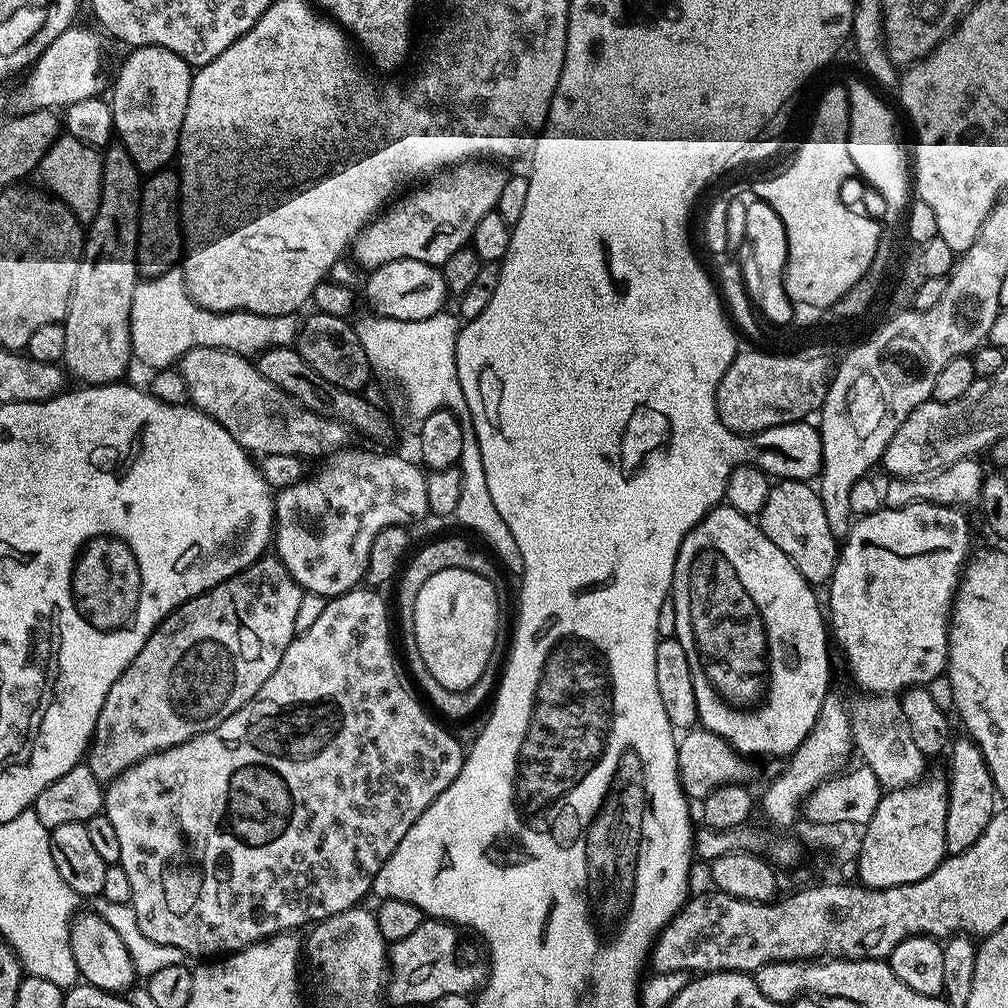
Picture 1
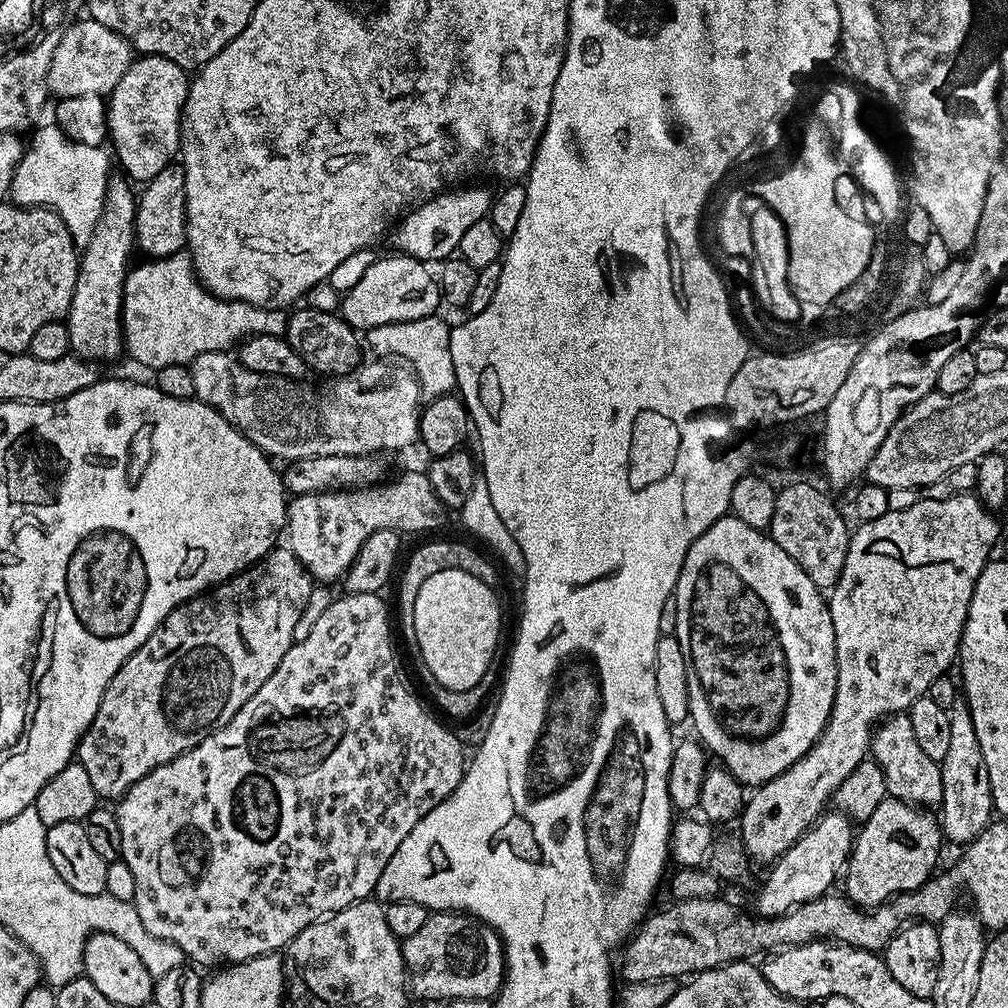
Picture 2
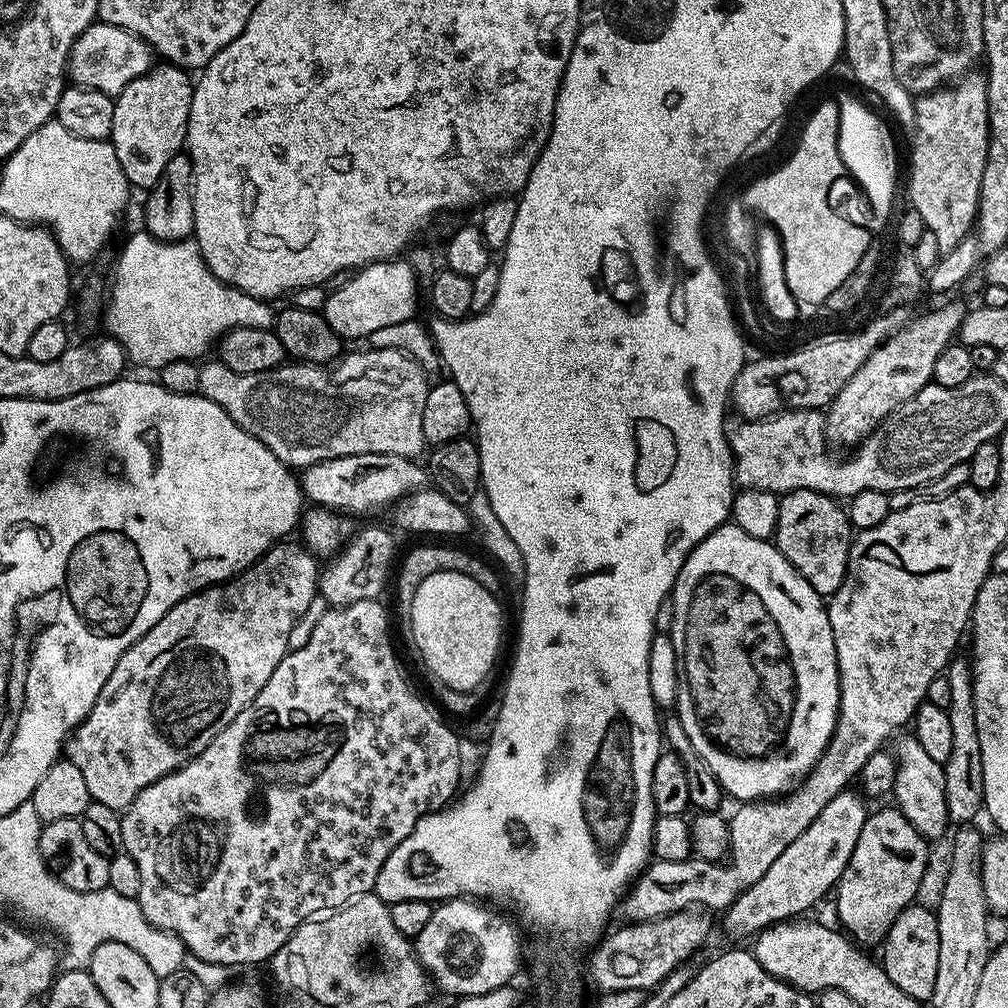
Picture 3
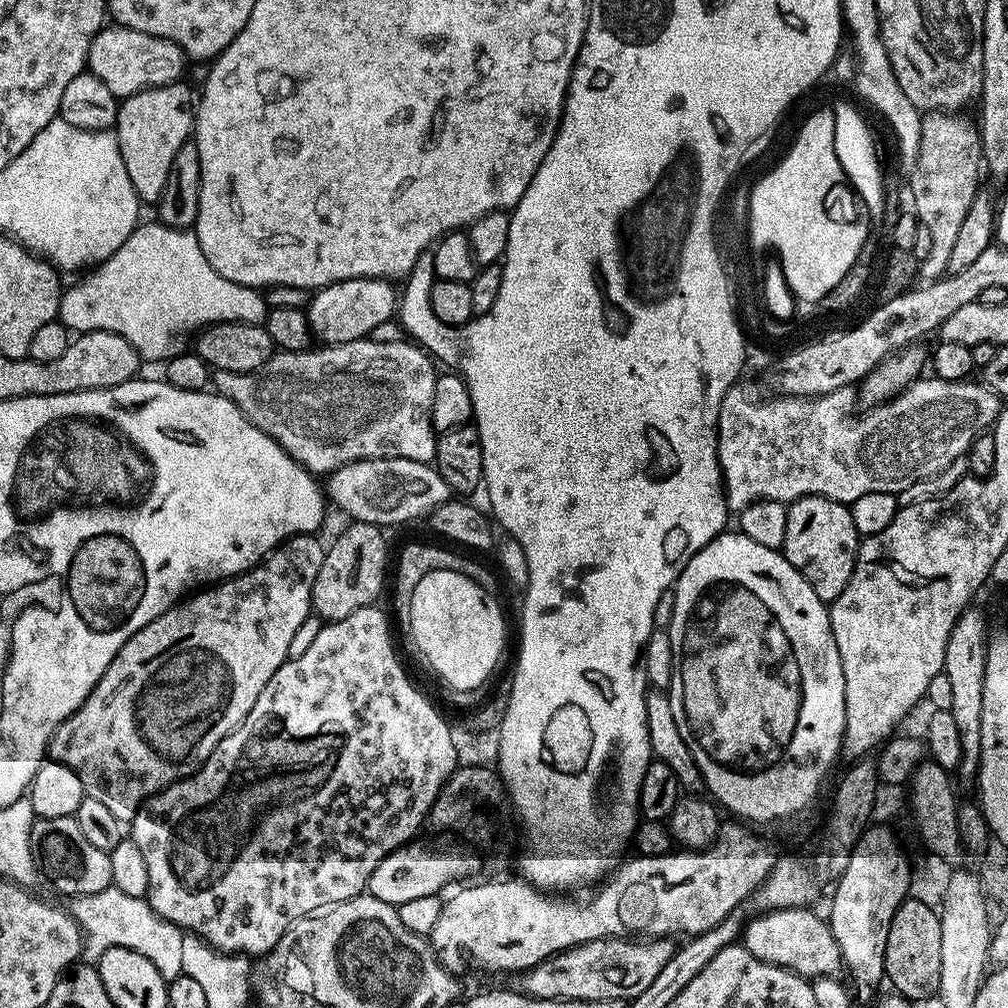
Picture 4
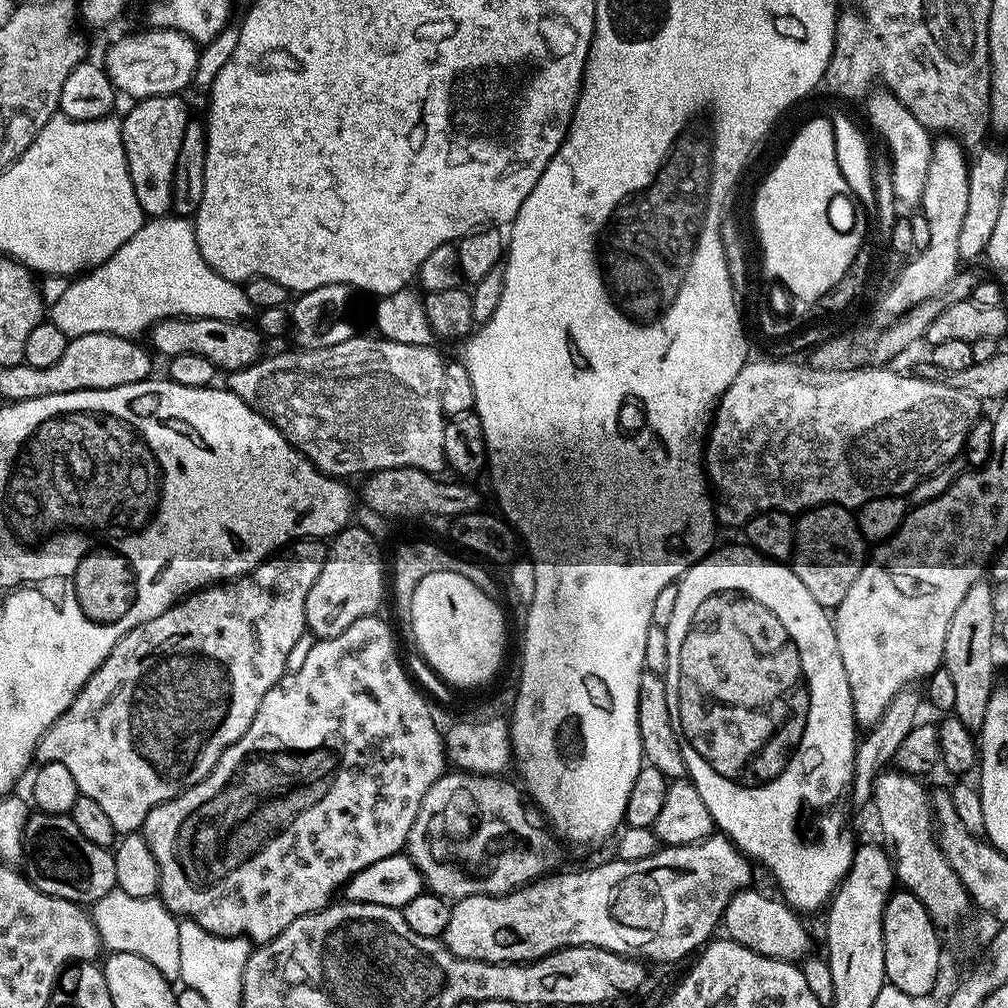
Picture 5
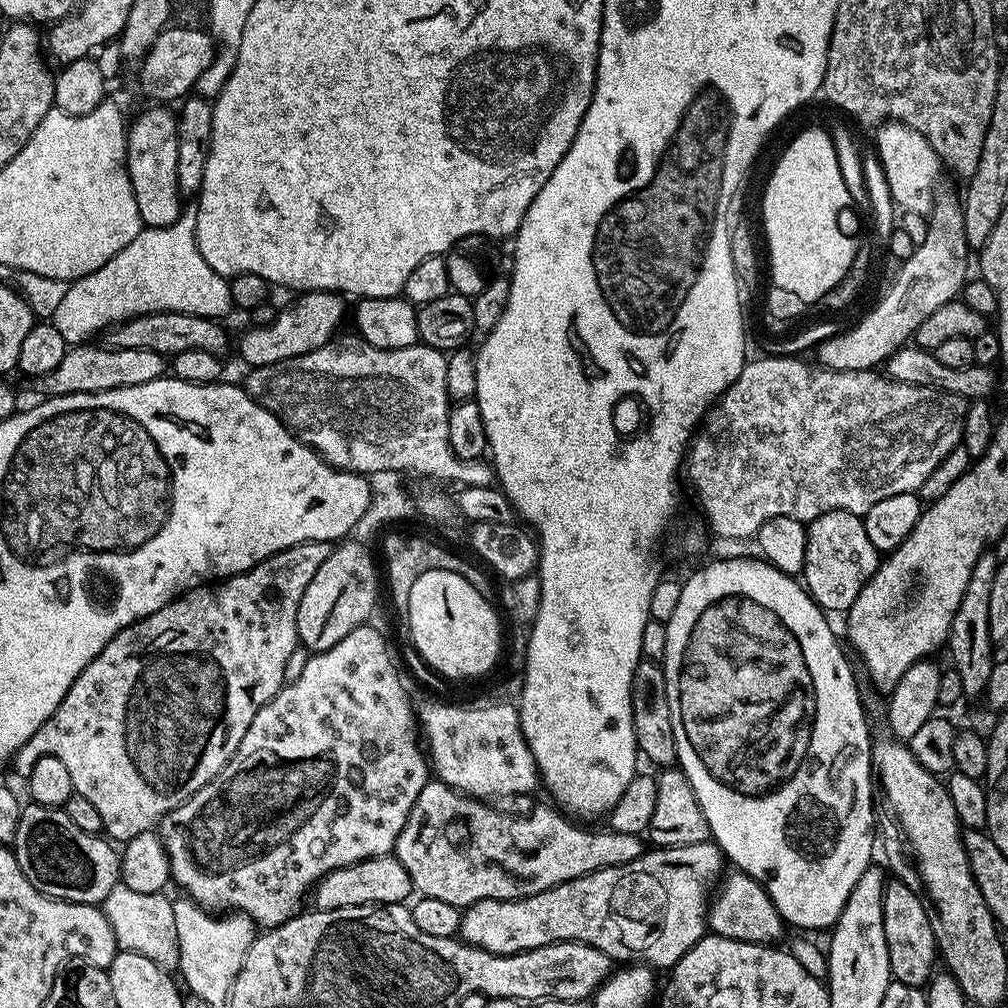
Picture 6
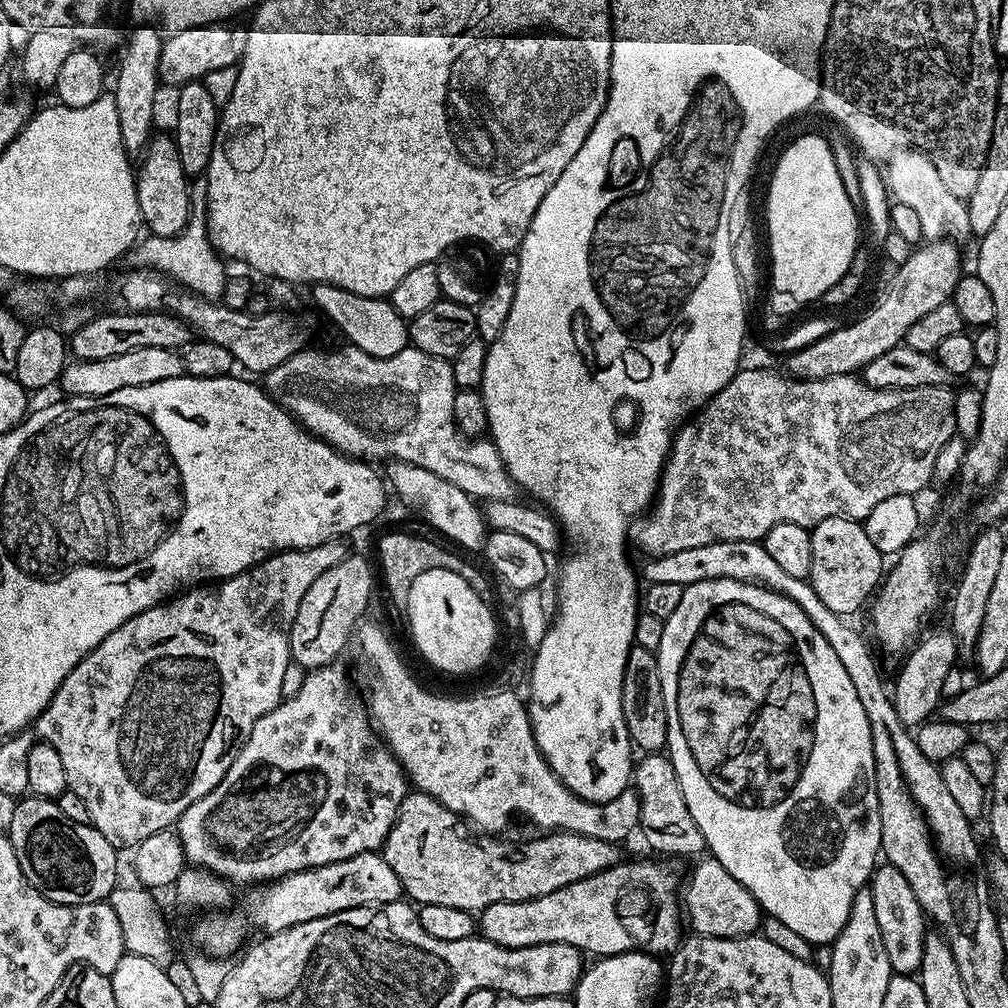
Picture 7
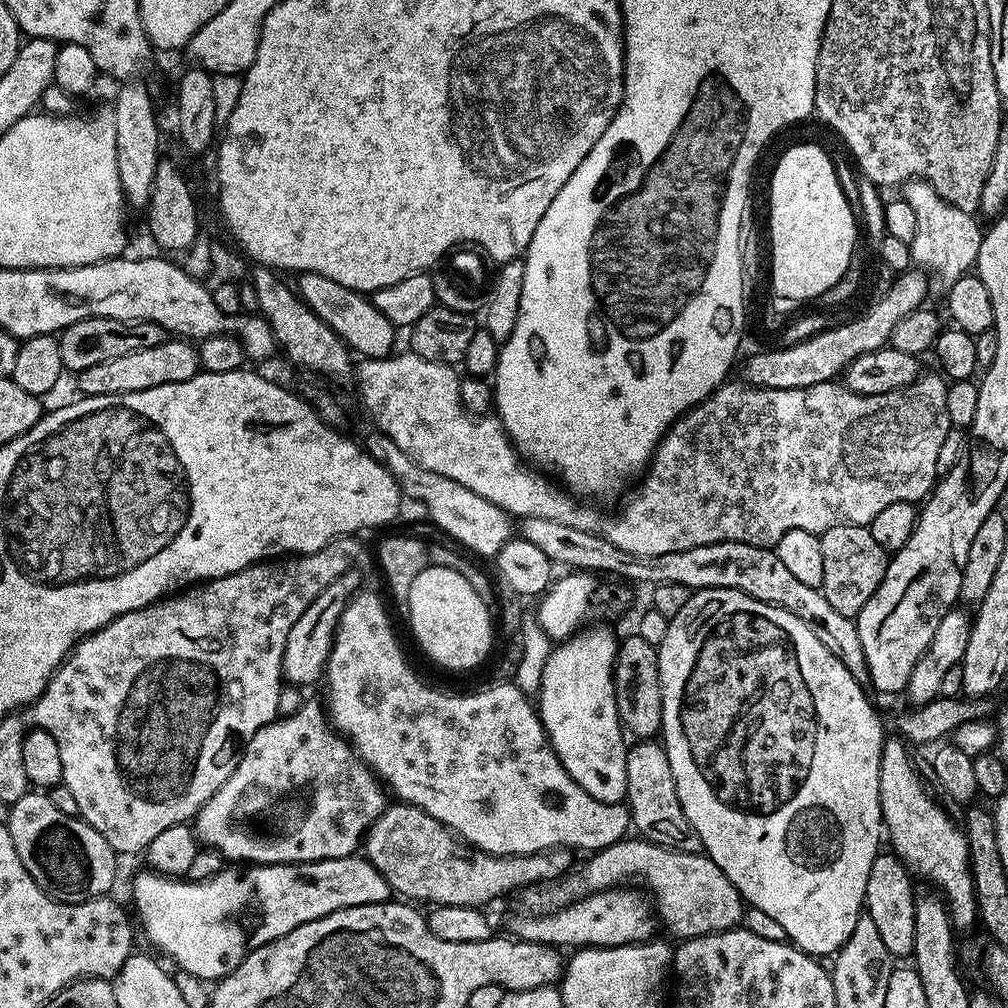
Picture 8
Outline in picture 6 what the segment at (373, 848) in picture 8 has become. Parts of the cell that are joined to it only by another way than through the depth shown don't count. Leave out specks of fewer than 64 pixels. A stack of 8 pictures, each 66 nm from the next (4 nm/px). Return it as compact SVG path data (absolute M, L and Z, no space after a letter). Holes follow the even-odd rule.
M435 778L422 786L422 794L418 794L418 802L414 802L414 810L410 810L410 818L406 818L406 826L402 826L394 849L396 860L406 870L413 889L420 896L439 898L461 910L483 900L521 900L603 868L626 866L646 851L645 841L640 836L603 827L579 828L555 807L540 808L533 816L507 816L492 807L496 806L477 800L475 796L465 796Z

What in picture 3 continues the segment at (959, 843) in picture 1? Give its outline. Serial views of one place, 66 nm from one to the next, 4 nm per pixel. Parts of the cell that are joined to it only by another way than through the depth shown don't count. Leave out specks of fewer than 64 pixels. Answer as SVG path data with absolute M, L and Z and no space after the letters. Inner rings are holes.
M967 659L949 660L946 675L950 684L950 706L947 708L952 728L950 758L944 766L946 778L946 810L949 821L959 826L975 821L984 807L984 783L982 782L982 742L978 742L978 722L974 719L974 690L972 666Z

